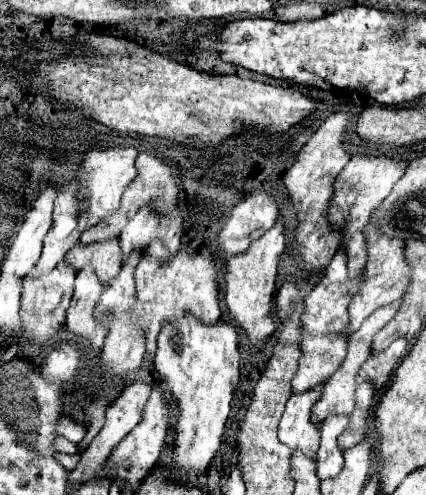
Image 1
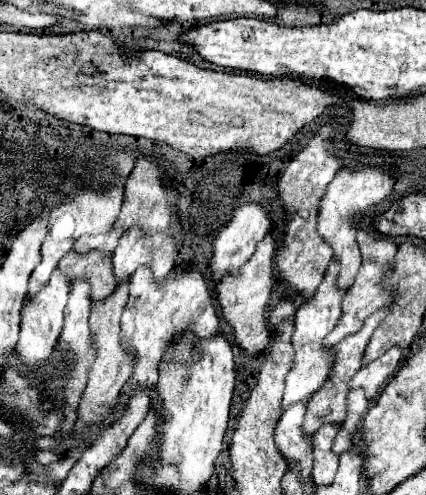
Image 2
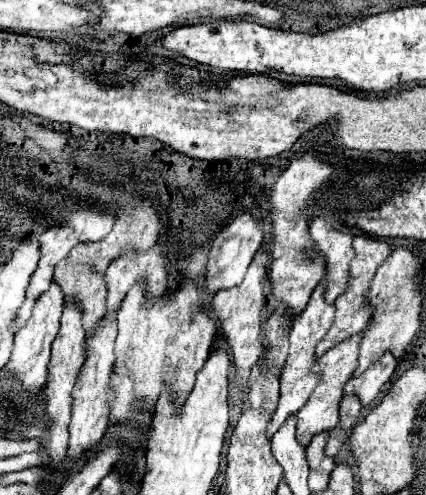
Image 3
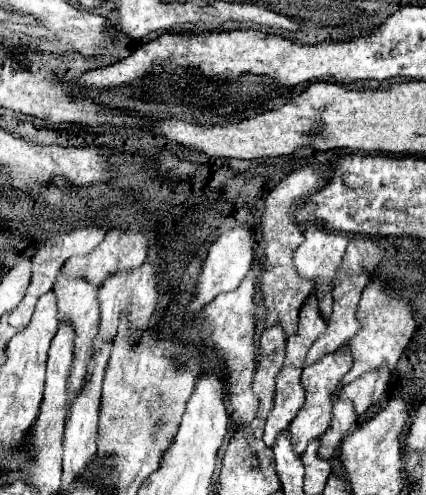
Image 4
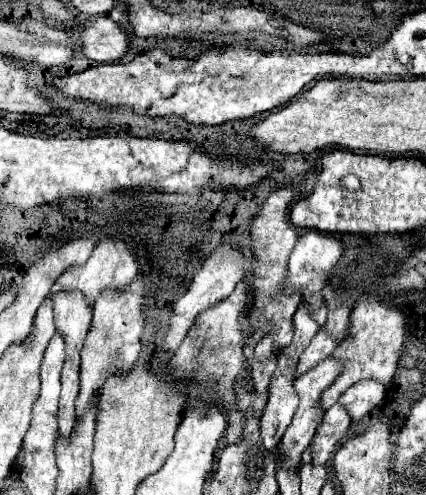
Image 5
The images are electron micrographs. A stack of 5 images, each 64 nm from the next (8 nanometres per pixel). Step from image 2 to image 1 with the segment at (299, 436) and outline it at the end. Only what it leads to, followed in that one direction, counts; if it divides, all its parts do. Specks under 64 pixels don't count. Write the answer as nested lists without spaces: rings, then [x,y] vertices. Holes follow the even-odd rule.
[[[324,384],[308,392],[294,394],[286,402],[284,416],[278,426],[280,442],[288,444],[292,450],[304,450],[308,456],[316,456],[316,448],[320,444],[320,424],[312,422],[312,404],[320,400]]]

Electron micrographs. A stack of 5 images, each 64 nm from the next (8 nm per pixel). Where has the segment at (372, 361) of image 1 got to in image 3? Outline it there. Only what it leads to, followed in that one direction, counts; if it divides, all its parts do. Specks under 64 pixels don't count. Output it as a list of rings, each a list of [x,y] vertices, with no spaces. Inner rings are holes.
[[[386,352],[378,362],[374,362],[360,376],[348,380],[344,392],[356,394],[362,400],[362,406],[368,406],[378,398],[378,394],[386,386],[386,380],[394,376],[394,370],[396,370],[396,356]]]

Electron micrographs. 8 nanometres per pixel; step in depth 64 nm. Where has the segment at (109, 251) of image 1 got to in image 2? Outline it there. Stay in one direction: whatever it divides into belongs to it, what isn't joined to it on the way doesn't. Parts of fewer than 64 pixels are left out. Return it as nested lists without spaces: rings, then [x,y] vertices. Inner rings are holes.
[[[92,250],[88,254],[68,252],[60,260],[60,268],[64,268],[64,272],[70,280],[88,276],[88,280],[92,280],[92,298],[94,300],[104,300],[116,288],[112,256],[104,256],[98,250]]]

